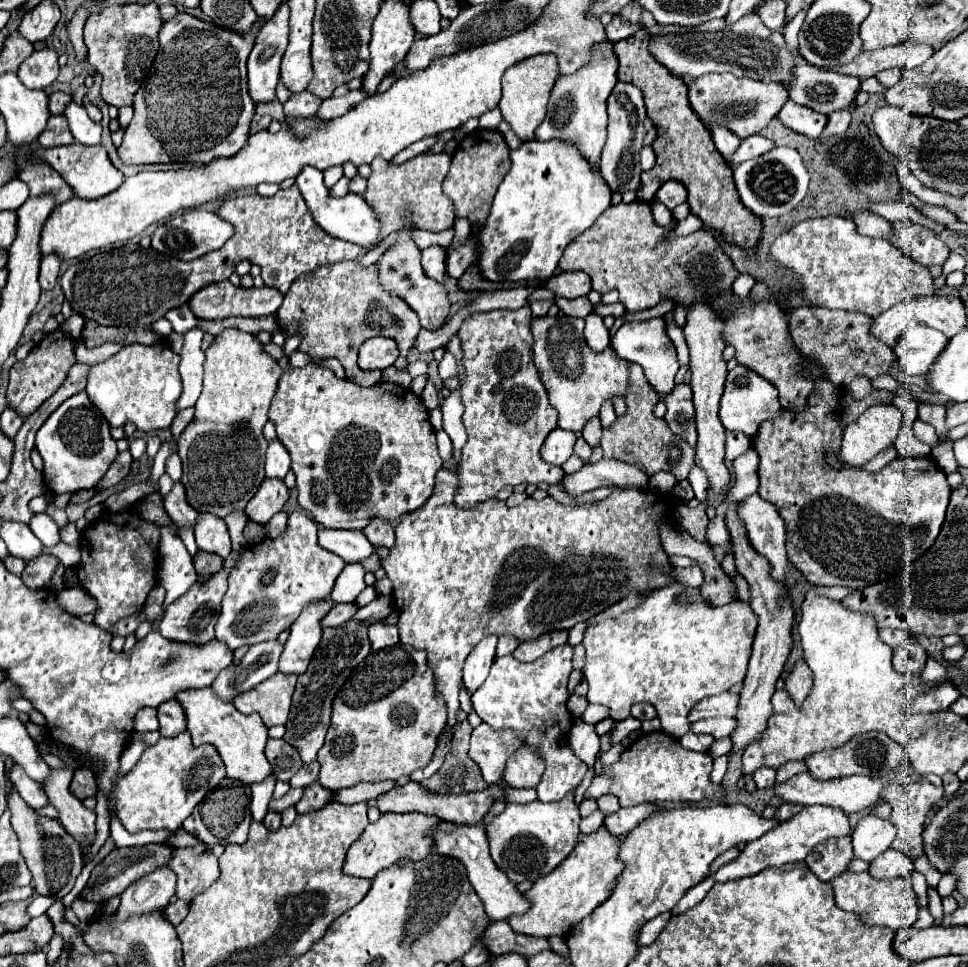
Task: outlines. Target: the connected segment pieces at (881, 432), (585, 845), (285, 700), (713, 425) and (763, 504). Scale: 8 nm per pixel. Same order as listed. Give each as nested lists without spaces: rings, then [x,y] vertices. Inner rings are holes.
[[[874,404],[864,414],[858,416],[854,424],[848,424],[842,438],[840,458],[852,466],[864,466],[870,458],[874,458],[880,450],[892,446],[898,438],[902,426],[902,412],[894,404]]]
[[[600,826],[592,834],[580,834],[578,846],[568,854],[568,858],[550,874],[538,878],[530,892],[526,892],[532,908],[522,916],[510,916],[510,926],[520,934],[530,936],[566,936],[574,924],[578,924],[614,892],[618,876],[626,868],[618,858],[618,846],[622,846],[622,838],[610,834],[606,826]]]
[[[276,672],[258,688],[248,690],[240,698],[234,700],[234,706],[242,714],[260,714],[266,726],[286,724],[290,712],[290,700],[294,694],[296,676]]]
[[[696,304],[688,312],[688,322],[684,328],[688,350],[690,350],[690,372],[692,372],[692,392],[694,392],[694,408],[696,408],[696,428],[698,428],[698,444],[696,444],[696,464],[706,472],[710,488],[716,494],[726,496],[730,486],[730,470],[724,464],[724,442],[726,430],[718,418],[720,396],[726,382],[726,362],[722,358],[722,350],[726,348],[722,340],[722,320],[708,306]]]
[[[755,493],[742,502],[740,518],[746,524],[750,544],[770,560],[772,576],[786,584],[786,528],[776,506]]]

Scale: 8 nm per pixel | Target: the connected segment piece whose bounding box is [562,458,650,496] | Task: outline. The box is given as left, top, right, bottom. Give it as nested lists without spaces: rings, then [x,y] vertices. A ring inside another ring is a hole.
[[[600,460],[596,464],[582,466],[580,472],[570,474],[564,478],[562,486],[572,494],[578,496],[582,492],[612,486],[612,488],[646,488],[650,476],[642,474],[638,466],[630,466],[626,462],[614,460]]]

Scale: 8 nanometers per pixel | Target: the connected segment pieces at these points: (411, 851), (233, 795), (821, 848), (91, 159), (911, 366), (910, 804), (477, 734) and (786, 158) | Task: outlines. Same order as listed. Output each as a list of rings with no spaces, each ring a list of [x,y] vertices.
[[[418,812],[382,814],[374,824],[368,824],[358,842],[350,846],[344,862],[344,872],[360,878],[374,878],[382,868],[388,868],[402,858],[408,858],[412,862],[424,860],[434,850],[434,842],[430,842],[430,830],[434,830],[434,826],[440,824],[442,824],[440,818]]]
[[[224,778],[218,788],[214,788],[196,808],[194,812],[184,820],[182,828],[202,840],[204,844],[244,844],[248,838],[248,828],[250,828],[252,816],[250,816],[250,786],[232,782]]]
[[[850,836],[830,838],[818,844],[806,856],[806,864],[810,866],[810,870],[818,874],[818,878],[824,882],[830,882],[838,874],[848,872],[848,866],[852,860],[854,860],[854,850],[852,850]]]
[[[68,144],[68,146],[58,146],[58,148],[42,148],[36,146],[34,152],[30,152],[32,158],[50,164],[56,172],[60,172],[60,176],[74,188],[78,198],[84,200],[96,200],[102,198],[110,192],[114,192],[122,182],[124,182],[124,174],[110,162],[106,148],[100,146],[84,146],[84,144]]]
[[[916,326],[900,336],[894,352],[906,374],[922,376],[934,364],[934,358],[942,354],[946,342],[948,338],[942,332],[930,326]]]
[[[916,780],[909,785],[891,784],[883,790],[881,799],[884,802],[890,803],[892,808],[890,821],[896,826],[896,838],[892,842],[892,848],[908,854],[908,858],[914,862],[914,868],[926,876],[930,886],[936,888],[938,880],[940,880],[940,872],[934,870],[934,866],[930,866],[930,862],[928,862],[928,858],[924,854],[922,832],[924,832],[924,826],[926,826],[924,822],[926,822],[932,806],[942,800],[942,788],[936,788],[930,782],[926,782],[926,780]]]
[[[480,724],[472,730],[470,758],[480,766],[488,784],[496,784],[502,778],[506,760],[520,748],[520,742],[510,730],[496,732],[488,724]]]
[[[772,148],[768,154],[746,160],[734,168],[734,180],[742,204],[760,218],[784,216],[792,212],[806,196],[808,190],[808,172],[800,154],[794,148]]]

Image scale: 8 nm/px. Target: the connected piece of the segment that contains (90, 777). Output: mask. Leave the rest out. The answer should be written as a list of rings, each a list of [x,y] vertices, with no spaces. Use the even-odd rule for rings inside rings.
[[[78,768],[78,770],[74,772],[74,780],[72,780],[72,784],[70,784],[70,792],[72,792],[76,798],[84,800],[84,798],[94,796],[96,790],[98,790],[98,784],[96,784],[94,772],[90,772],[88,768]]]

